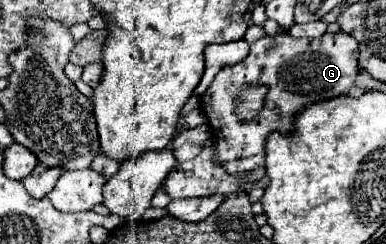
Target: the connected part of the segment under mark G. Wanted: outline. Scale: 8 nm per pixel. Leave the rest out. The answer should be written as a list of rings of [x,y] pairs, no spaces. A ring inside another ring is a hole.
[[[278,32],[276,36],[264,36],[256,42],[252,42],[250,44],[250,54],[242,62],[234,64],[232,68],[224,68],[220,74],[216,74],[216,80],[210,84],[208,92],[204,92],[204,96],[202,96],[202,110],[204,110],[212,130],[216,132],[216,136],[214,136],[216,138],[216,152],[218,152],[216,160],[224,162],[224,168],[232,174],[248,172],[252,182],[264,178],[266,176],[266,170],[264,170],[264,142],[266,142],[266,136],[272,130],[288,132],[292,128],[292,116],[302,106],[308,106],[316,100],[348,94],[348,90],[354,84],[356,74],[358,74],[358,44],[346,32],[336,32],[336,34],[326,32],[318,38],[292,38],[288,32]],[[248,84],[266,84],[268,94],[266,94],[266,100],[264,100],[264,110],[250,124],[242,124],[234,116],[232,98],[242,86],[248,86]]]

